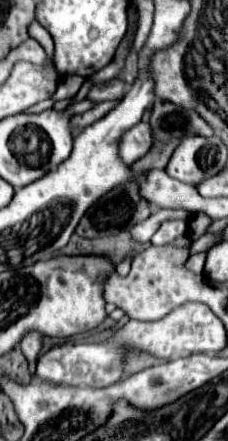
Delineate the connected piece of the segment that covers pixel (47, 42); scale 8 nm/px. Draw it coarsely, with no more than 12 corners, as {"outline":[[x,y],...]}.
{"outline":[[34,21],[28,29],[32,39],[36,39],[53,60],[54,42],[50,33]]}

